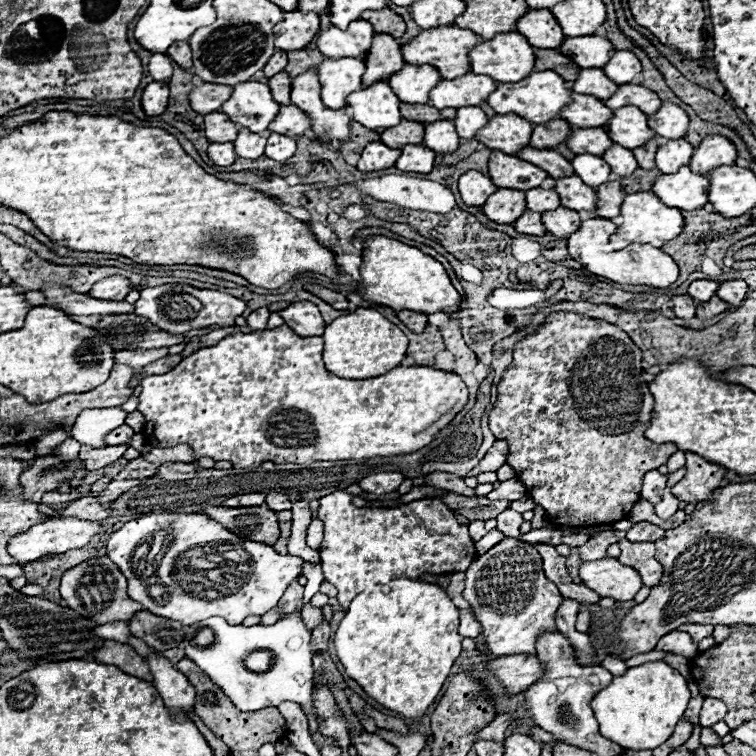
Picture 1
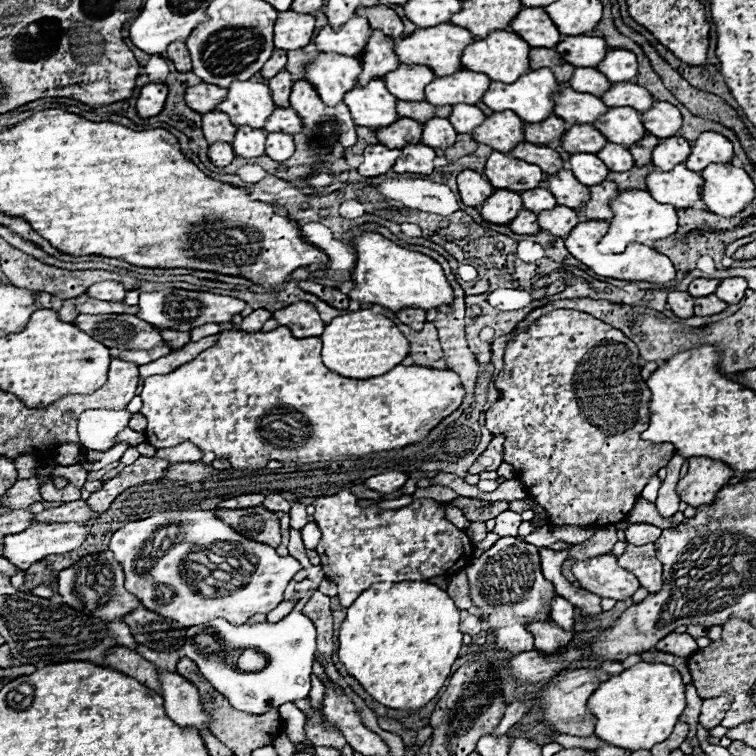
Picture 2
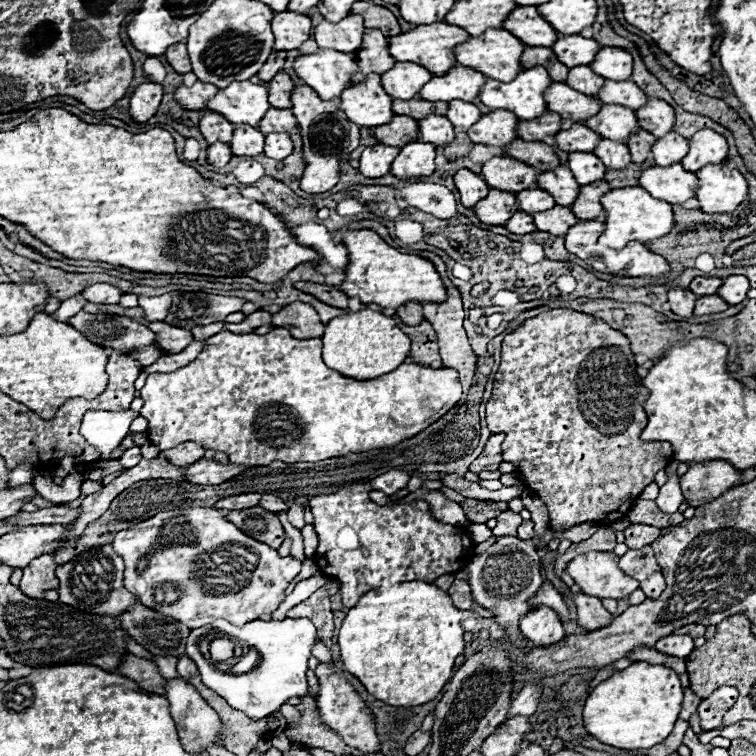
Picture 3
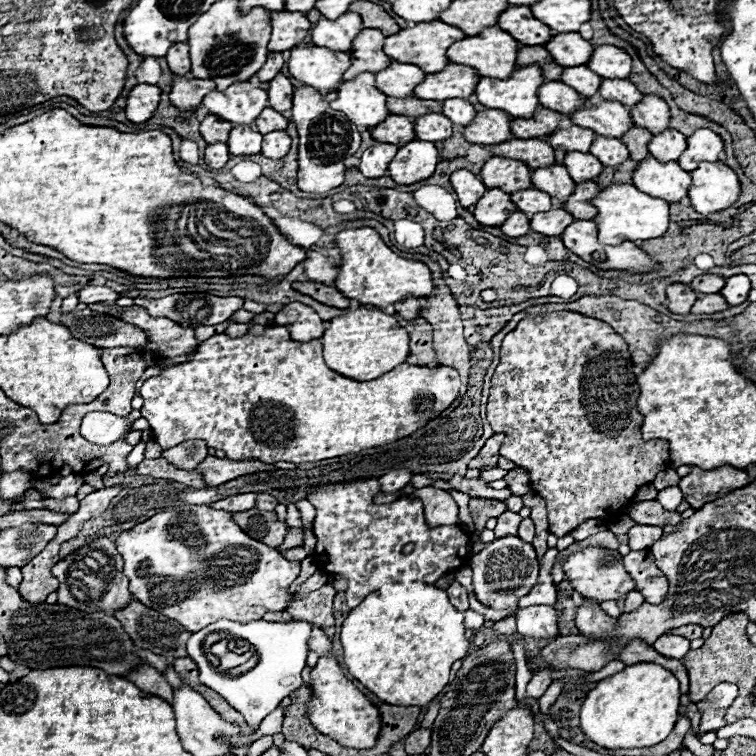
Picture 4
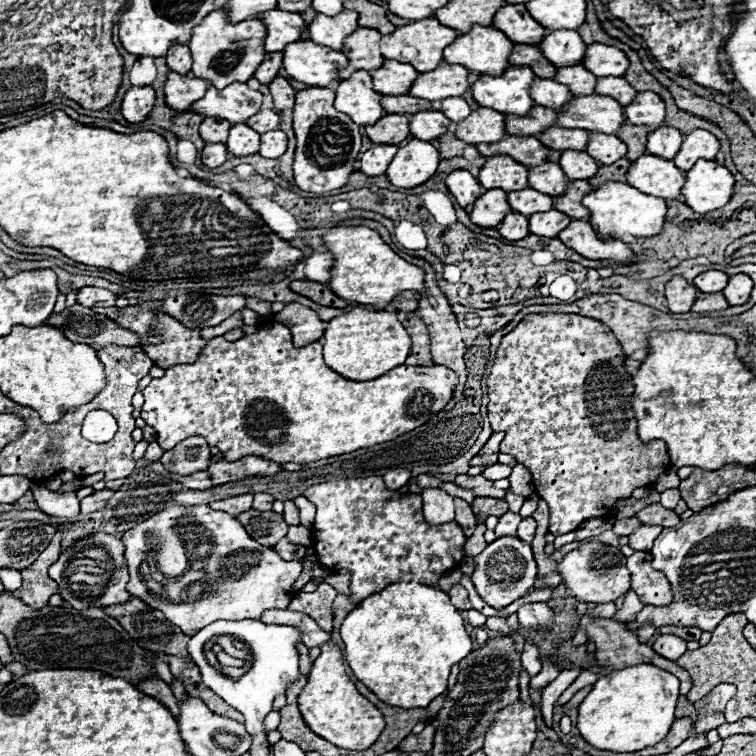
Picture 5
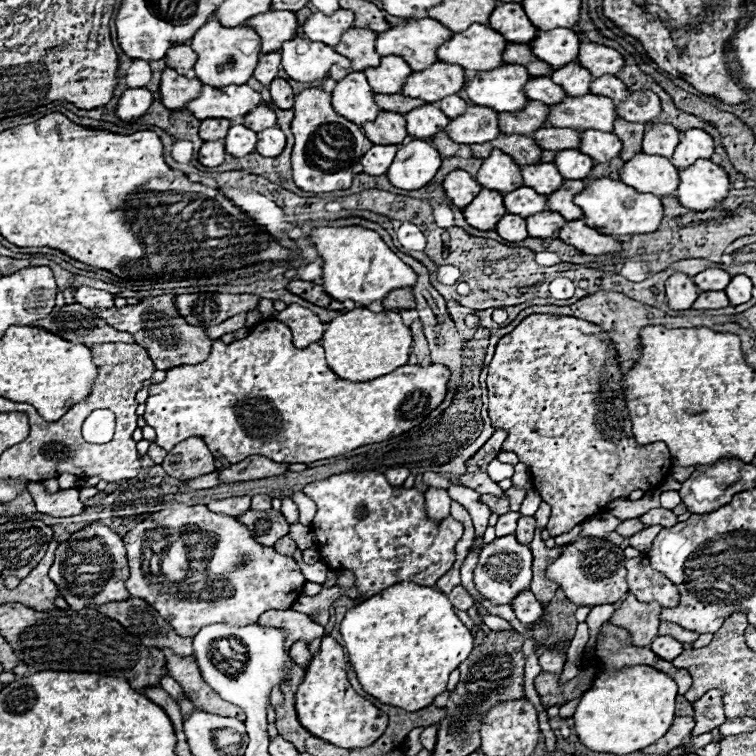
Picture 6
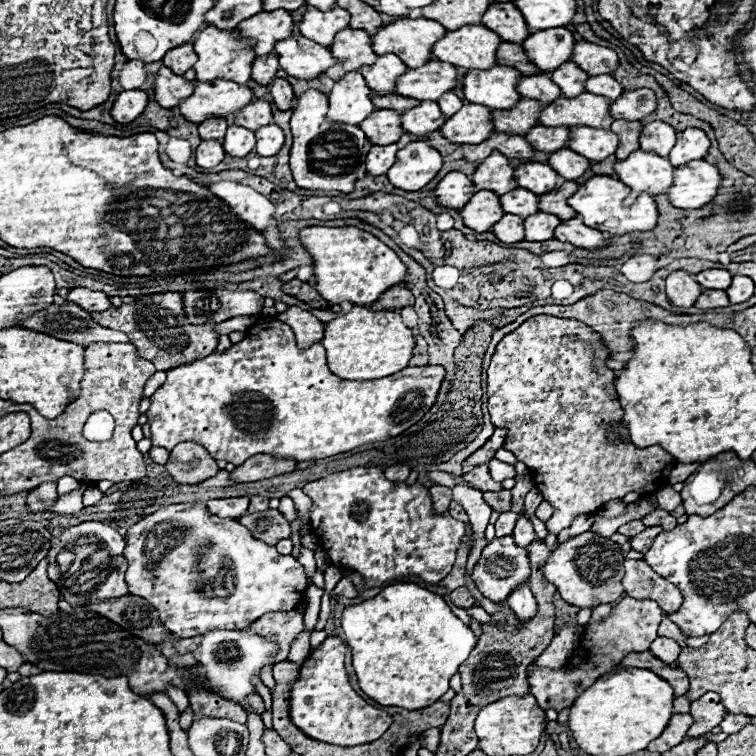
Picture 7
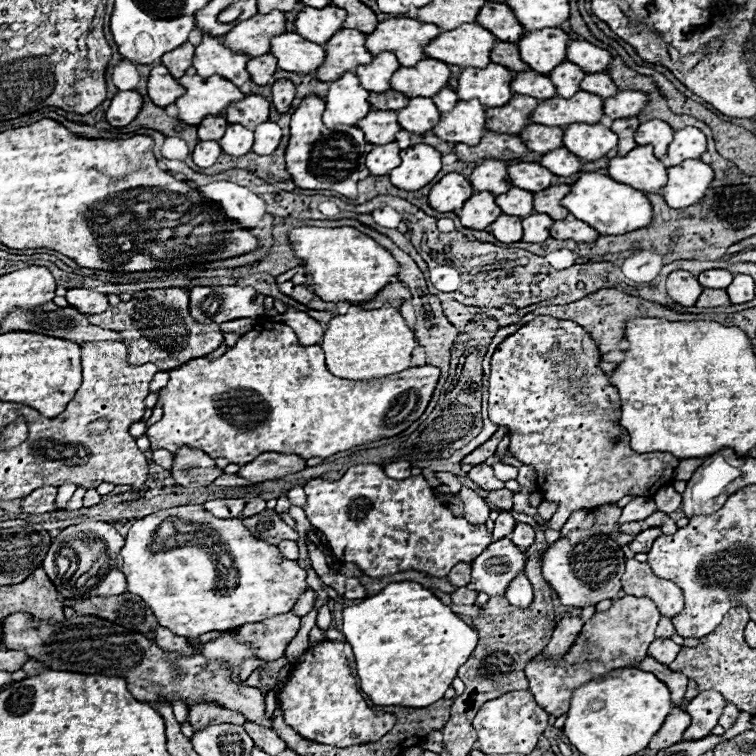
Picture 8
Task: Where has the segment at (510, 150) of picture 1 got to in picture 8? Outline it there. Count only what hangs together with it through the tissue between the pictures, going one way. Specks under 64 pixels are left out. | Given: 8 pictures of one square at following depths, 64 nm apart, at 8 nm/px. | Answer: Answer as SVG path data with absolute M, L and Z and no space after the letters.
M458 102L450 112L440 114L440 122L432 132L444 142L476 146L484 132L484 106L480 102Z

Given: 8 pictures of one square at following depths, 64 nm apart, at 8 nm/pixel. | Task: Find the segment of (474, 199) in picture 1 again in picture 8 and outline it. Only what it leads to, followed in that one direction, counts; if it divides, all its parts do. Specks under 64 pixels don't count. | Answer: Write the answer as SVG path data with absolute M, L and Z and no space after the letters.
M452 172L452 174L446 174L440 182L432 186L428 194L428 202L436 212L454 212L472 194L474 194L472 184L464 176Z

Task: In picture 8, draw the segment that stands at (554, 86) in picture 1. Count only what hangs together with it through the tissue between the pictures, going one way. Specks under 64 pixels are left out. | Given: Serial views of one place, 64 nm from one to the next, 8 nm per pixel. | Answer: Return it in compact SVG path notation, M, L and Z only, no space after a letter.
M490 62L486 68L464 68L458 76L458 98L460 100L480 100L482 106L498 108L504 106L514 94L510 82L514 72L500 64Z

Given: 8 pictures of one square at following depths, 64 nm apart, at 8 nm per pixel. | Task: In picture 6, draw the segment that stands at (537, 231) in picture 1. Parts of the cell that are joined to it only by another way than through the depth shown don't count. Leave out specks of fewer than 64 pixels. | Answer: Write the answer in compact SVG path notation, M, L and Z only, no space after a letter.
M504 214L504 218L496 224L496 232L506 242L520 242L520 240L528 238L528 234L526 234L526 220L516 216L516 214Z

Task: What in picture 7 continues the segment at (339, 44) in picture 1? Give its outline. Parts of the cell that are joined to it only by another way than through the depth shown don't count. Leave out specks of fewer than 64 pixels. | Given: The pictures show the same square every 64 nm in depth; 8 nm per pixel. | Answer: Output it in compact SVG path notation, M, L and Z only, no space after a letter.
M308 8L306 14L302 16L298 30L302 36L322 44L322 46L330 46L336 32L348 28L350 22L350 14L342 8L332 8L332 10L316 10L316 8Z

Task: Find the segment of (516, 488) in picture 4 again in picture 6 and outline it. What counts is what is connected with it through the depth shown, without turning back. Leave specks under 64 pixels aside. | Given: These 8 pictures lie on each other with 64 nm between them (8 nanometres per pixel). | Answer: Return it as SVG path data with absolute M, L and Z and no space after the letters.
M519 462L514 466L514 474L511 481L514 486L521 487L528 492L532 489L532 476L529 468L524 464Z

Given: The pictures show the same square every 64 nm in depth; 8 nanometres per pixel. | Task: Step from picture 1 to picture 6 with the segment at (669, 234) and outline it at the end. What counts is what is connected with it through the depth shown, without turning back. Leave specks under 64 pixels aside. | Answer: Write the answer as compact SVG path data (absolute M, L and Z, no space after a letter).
M598 178L586 184L582 194L576 194L574 204L582 208L584 220L590 228L600 230L602 234L620 238L626 234L650 234L656 232L662 220L662 202L652 194L638 194L634 188L626 186L622 180Z

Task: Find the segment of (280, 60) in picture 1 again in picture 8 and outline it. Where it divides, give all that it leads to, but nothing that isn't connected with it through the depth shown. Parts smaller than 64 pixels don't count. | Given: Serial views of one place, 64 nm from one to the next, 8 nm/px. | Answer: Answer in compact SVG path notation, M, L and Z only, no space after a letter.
M272 54L250 58L248 64L246 64L246 70L250 72L250 78L256 84L268 84L268 80L276 72L276 68L278 68L276 66L276 58L272 58Z

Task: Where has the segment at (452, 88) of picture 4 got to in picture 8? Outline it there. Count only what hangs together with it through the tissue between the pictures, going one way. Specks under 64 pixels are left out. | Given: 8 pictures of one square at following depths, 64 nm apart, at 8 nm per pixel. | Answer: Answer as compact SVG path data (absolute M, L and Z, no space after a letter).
M426 58L412 68L400 66L390 80L390 88L408 94L408 98L416 98L416 96L432 98L440 88L446 86L448 78L450 78L448 64Z

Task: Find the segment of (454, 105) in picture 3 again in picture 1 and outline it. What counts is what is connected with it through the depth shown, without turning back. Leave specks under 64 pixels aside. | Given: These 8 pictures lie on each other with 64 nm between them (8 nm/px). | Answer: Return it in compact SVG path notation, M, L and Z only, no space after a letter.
M478 106L456 108L454 126L460 138L474 138L476 130L480 130L486 122L488 122L488 116Z

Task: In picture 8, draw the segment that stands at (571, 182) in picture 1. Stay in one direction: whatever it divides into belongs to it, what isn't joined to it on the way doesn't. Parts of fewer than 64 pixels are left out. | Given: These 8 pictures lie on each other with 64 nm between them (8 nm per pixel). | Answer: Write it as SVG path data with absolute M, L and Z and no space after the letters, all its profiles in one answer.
M518 162L508 166L508 176L512 186L528 190L528 192L538 192L546 190L552 184L554 174L550 170L544 170L538 162Z

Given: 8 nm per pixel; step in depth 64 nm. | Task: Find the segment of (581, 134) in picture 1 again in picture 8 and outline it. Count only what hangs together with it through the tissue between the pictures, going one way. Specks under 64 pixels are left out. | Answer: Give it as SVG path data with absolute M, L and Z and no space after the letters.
M528 124L528 126L524 126L520 136L530 152L546 154L548 150L562 146L564 130L558 126L532 126L532 124Z

